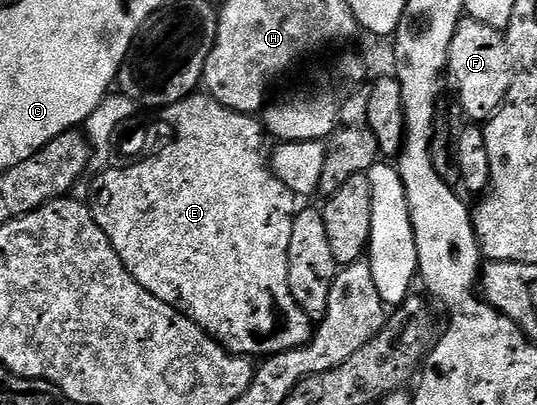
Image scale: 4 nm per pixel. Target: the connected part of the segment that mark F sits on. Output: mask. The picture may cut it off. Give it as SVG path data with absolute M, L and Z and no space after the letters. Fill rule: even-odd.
M470 18L460 20L453 34L453 42L447 51L446 75L455 83L455 92L459 95L459 104L471 122L486 122L491 115L503 105L503 99L511 81L511 59L507 56L507 42L504 33L493 30L489 26L481 26L481 22Z

